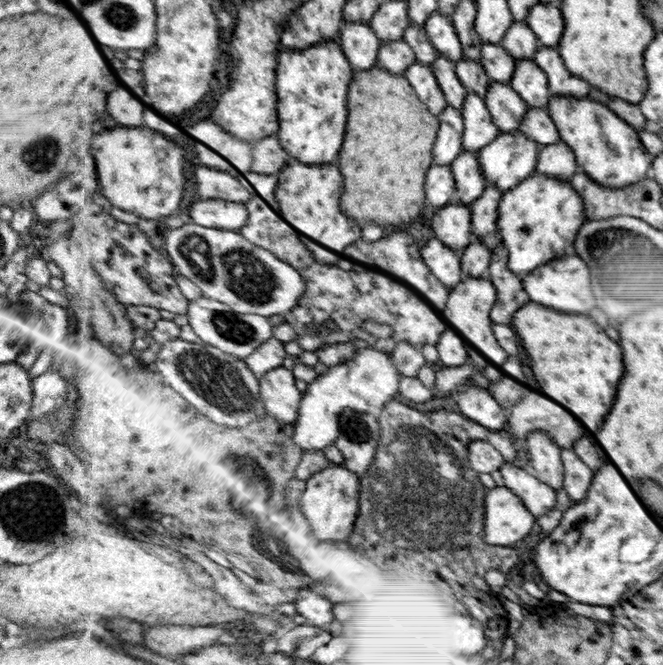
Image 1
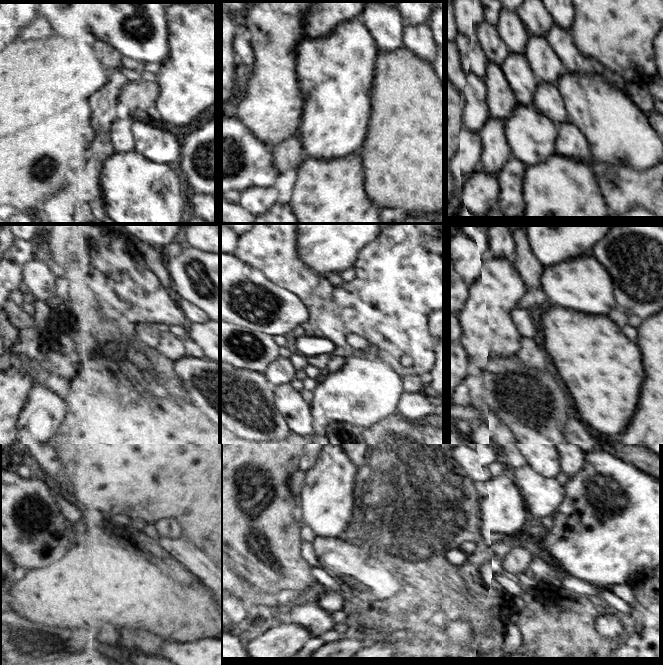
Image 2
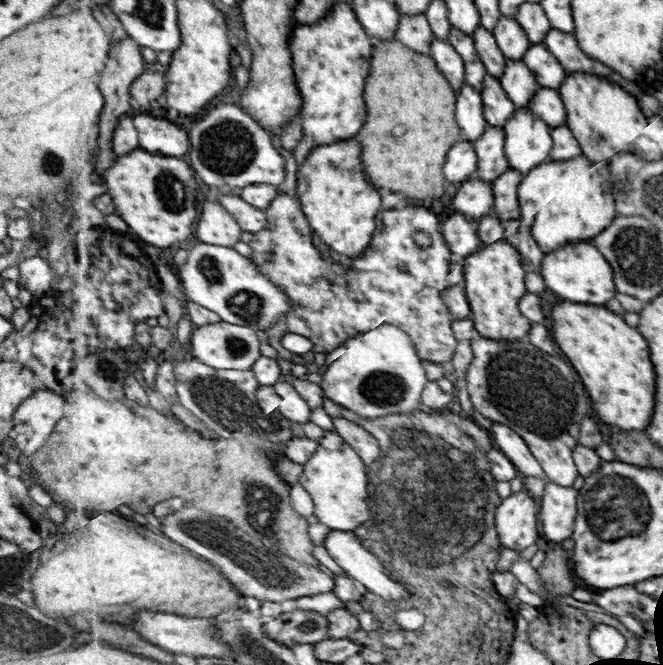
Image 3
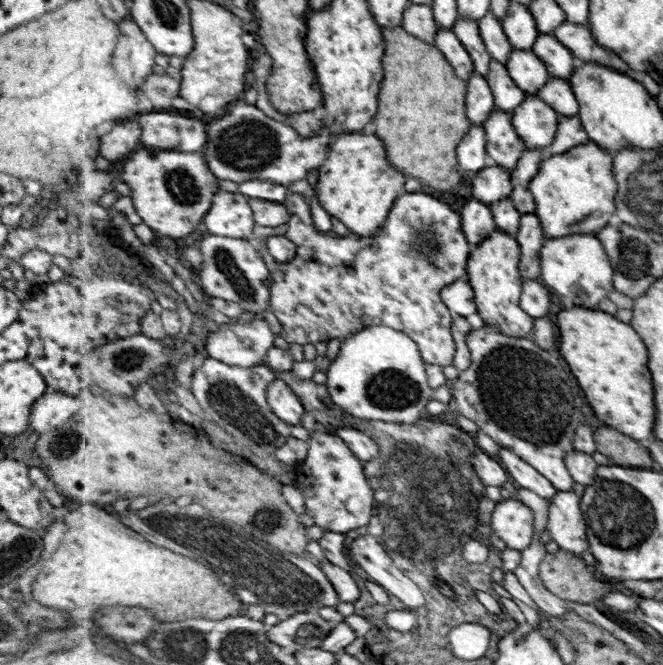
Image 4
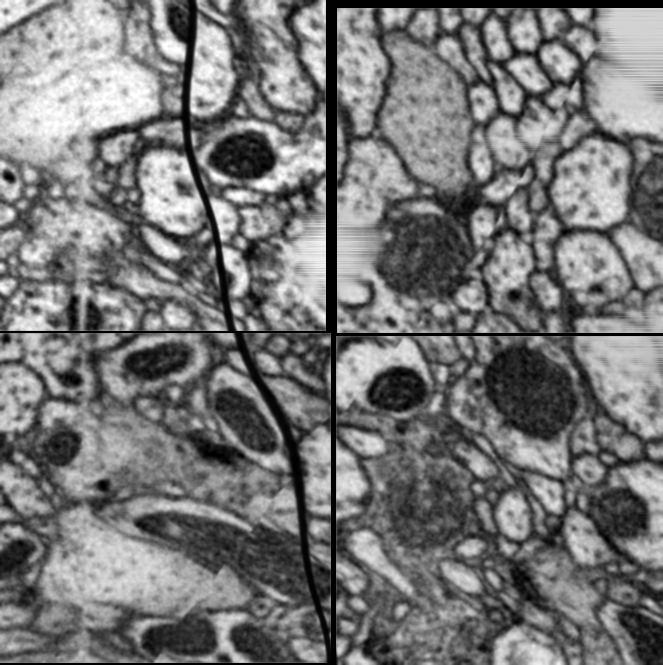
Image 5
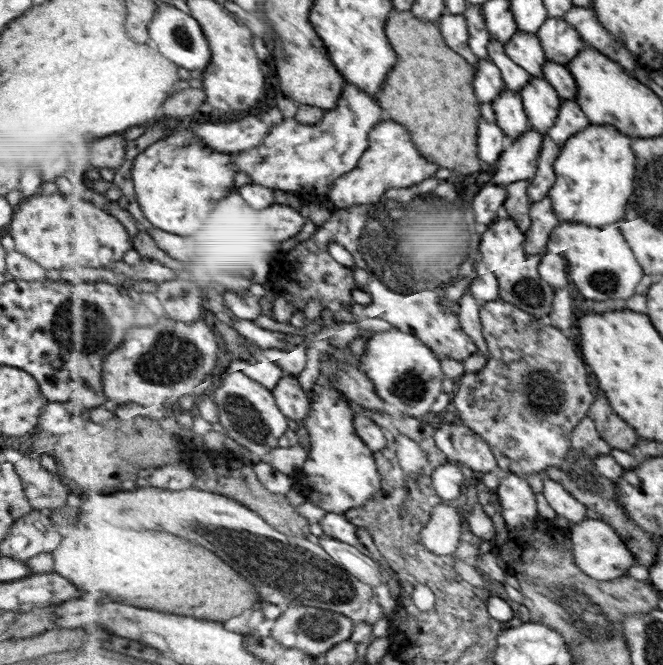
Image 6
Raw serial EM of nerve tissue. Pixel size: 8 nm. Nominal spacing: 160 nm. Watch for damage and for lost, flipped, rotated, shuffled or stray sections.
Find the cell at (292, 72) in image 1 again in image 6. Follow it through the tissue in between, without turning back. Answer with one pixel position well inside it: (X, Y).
(353, 18)

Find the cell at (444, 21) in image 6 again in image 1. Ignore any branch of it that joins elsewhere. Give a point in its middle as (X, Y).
(422, 78)

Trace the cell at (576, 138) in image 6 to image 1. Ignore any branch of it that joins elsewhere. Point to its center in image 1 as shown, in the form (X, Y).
(541, 217)

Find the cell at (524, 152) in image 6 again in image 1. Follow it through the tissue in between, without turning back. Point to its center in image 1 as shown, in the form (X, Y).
(454, 223)

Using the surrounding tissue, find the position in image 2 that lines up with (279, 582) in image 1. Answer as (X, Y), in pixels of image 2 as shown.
(260, 585)

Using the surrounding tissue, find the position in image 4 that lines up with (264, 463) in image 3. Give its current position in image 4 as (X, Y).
(264, 469)

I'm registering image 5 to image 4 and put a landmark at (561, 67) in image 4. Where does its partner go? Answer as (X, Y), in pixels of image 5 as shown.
(559, 81)

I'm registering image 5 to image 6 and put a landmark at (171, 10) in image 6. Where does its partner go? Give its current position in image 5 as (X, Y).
(181, 9)

